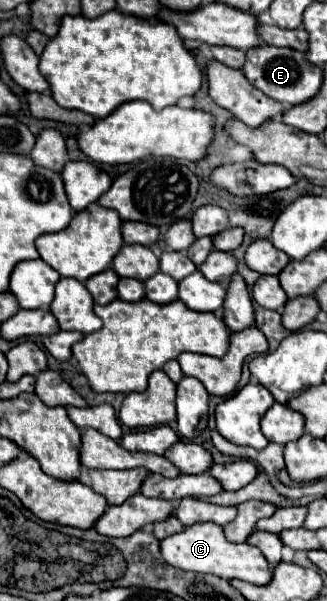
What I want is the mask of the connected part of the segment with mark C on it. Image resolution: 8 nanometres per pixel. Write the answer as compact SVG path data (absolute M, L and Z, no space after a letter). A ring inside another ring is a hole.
M195 523L191 527L185 527L183 533L163 539L161 553L163 553L163 559L177 569L193 571L193 573L211 573L227 581L243 579L253 585L269 585L273 575L271 565L267 563L265 555L257 547L251 547L249 543L227 541L223 535L223 527L215 523Z

